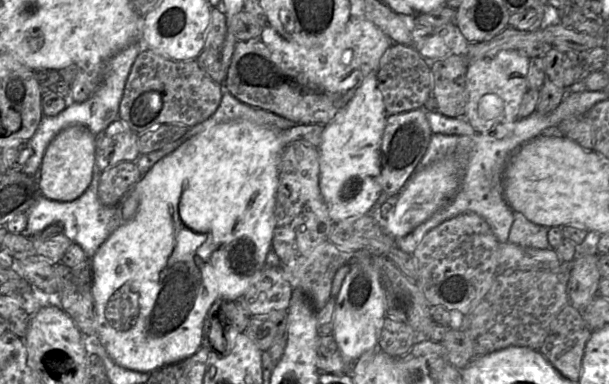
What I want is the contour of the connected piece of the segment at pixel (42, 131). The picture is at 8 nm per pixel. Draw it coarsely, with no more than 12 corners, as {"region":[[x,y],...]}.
{"region":[[137,41],[109,60],[86,101],[43,116],[19,169],[37,176],[48,145],[69,126],[96,135],[117,120],[127,79],[145,47]]}

